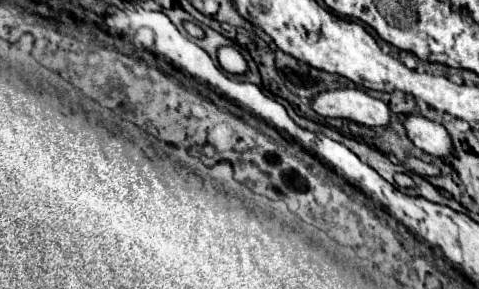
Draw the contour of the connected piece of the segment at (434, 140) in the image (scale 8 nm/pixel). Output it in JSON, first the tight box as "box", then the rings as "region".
{"box":[403,114,451,156],"region":[[[407,114],[403,120],[403,126],[407,130],[409,140],[417,148],[433,156],[447,156],[451,152],[451,138],[443,124],[417,114]]]}

